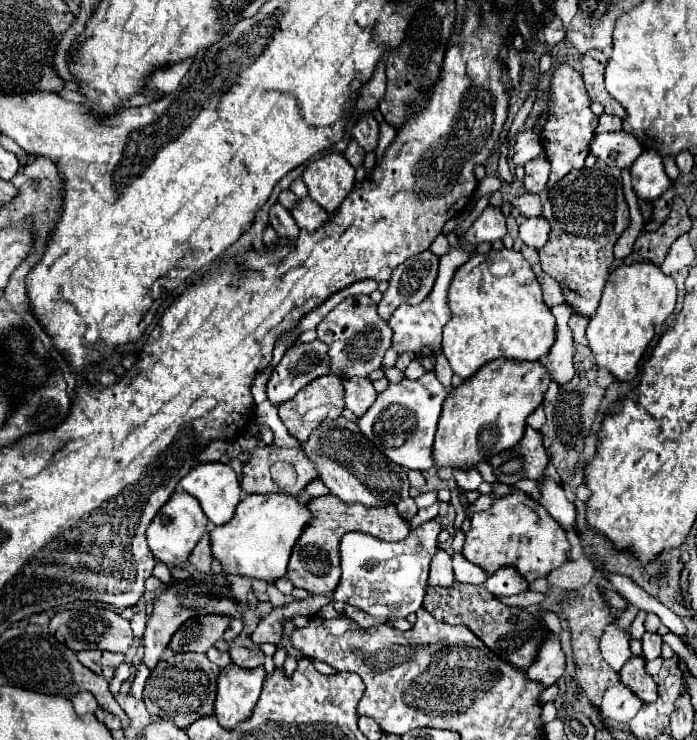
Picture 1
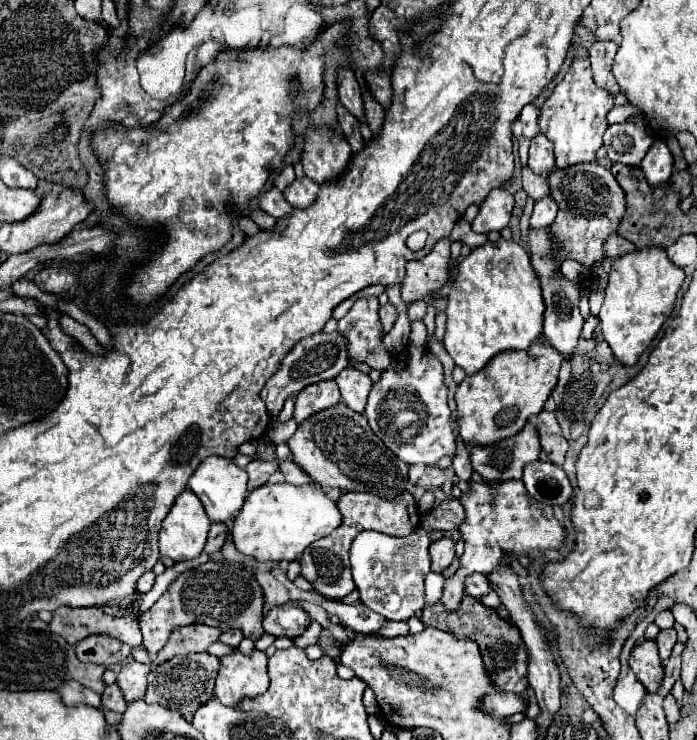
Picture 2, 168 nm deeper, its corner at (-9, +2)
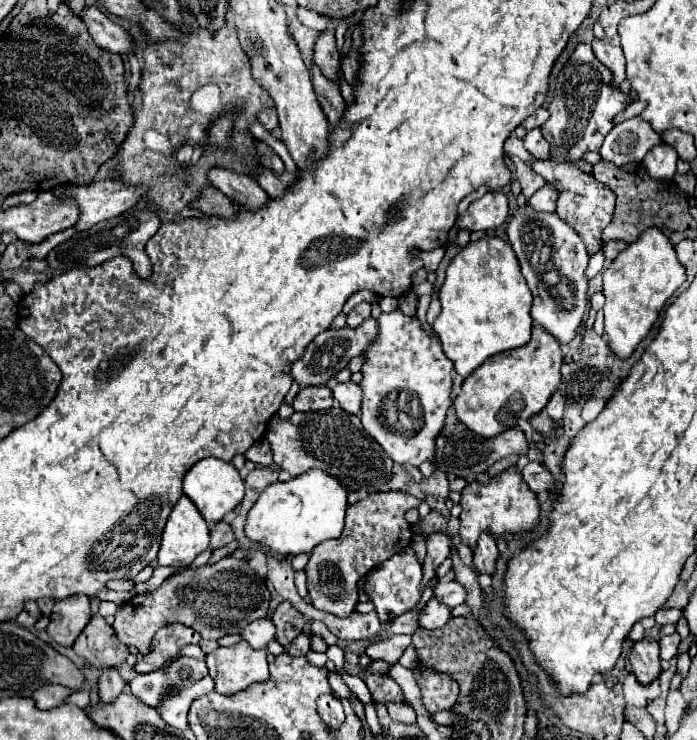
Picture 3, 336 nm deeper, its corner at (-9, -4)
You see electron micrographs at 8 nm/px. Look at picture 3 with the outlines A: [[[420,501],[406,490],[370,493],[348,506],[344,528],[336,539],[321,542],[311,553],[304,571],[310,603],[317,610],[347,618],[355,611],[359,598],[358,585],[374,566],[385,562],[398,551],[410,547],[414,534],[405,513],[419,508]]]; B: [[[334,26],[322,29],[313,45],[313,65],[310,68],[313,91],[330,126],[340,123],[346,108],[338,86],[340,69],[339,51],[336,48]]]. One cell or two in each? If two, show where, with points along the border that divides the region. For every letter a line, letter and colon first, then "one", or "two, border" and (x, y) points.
A: one
B: two, border (314, 63), (326, 78), (337, 83)

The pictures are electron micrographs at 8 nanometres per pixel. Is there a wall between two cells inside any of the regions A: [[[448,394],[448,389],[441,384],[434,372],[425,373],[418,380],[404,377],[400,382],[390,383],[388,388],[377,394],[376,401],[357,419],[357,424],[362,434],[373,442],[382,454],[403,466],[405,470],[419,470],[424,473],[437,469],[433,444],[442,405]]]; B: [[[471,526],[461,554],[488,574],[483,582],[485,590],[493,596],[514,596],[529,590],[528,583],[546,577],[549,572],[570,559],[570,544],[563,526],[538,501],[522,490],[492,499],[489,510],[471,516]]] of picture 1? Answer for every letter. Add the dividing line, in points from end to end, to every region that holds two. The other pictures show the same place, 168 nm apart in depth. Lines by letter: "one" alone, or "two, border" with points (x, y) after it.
A: one
B: two, border (488, 575), (503, 567), (510, 567), (514, 568), (528, 582)

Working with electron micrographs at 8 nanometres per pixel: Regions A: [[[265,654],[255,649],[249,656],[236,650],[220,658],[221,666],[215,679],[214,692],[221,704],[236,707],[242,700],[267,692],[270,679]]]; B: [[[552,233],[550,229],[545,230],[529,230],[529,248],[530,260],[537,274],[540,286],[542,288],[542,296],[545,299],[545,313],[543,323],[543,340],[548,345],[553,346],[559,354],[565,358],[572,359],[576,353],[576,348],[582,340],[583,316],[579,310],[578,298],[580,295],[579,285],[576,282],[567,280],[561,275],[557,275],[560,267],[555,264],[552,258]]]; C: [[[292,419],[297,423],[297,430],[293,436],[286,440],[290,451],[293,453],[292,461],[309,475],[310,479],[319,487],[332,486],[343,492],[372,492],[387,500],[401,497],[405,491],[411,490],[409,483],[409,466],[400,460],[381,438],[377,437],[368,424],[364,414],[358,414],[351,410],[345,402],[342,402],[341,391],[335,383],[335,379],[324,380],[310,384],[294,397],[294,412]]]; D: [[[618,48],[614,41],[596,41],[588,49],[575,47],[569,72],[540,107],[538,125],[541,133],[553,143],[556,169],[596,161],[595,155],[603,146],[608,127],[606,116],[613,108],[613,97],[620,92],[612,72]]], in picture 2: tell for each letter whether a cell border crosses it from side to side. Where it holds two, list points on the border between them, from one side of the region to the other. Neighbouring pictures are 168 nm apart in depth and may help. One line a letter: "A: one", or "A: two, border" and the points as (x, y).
A: one
B: one
C: two, border (341, 400), (339, 403), (314, 412), (298, 426)
D: two, border (588, 49), (592, 80), (612, 97)

